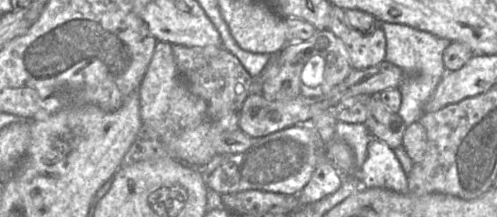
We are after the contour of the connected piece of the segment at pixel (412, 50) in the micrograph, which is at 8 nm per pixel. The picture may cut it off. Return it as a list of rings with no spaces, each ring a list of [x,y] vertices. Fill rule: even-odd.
[[[380,22],[379,26],[386,38],[385,60],[404,72],[404,79],[398,87],[401,93],[401,105],[397,113],[408,126],[423,115],[424,106],[447,72],[442,56],[451,41],[404,24]]]

